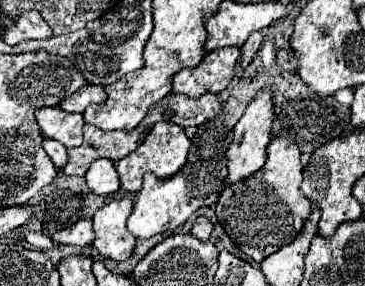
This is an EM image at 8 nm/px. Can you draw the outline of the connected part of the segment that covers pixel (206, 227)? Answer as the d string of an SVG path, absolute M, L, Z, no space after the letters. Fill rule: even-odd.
M200 216L200 218L194 222L192 230L190 230L190 234L196 236L198 240L208 240L210 232L212 232L212 222L210 222L208 218L204 218L204 216Z

